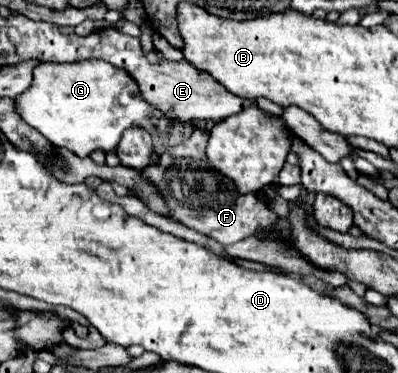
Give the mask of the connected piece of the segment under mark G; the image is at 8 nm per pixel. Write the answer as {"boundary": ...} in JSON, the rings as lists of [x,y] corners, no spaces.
{"boundary":[[[82,60],[74,64],[40,62],[34,68],[32,86],[16,98],[18,114],[36,128],[52,146],[66,148],[72,154],[86,158],[94,150],[116,150],[122,132],[128,128],[142,128],[148,134],[168,134],[174,120],[152,108],[142,96],[140,88],[128,72],[112,68],[104,60]]]}

